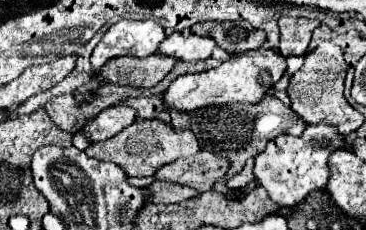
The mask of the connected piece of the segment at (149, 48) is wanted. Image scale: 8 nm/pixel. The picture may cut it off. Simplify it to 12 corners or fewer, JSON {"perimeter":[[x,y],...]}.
{"perimeter":[[120,19],[92,51],[92,69],[112,57],[158,51],[158,21]]}

